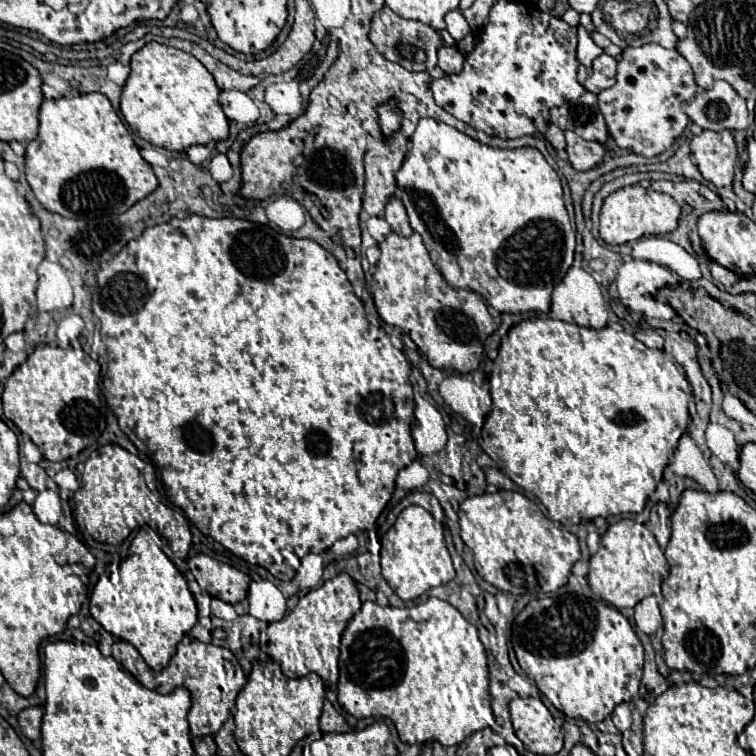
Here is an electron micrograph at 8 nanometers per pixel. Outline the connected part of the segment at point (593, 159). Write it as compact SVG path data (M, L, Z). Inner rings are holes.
M565 131L565 139L567 139L569 163L577 171L589 171L589 169L593 169L603 159L603 155L605 155L605 149L603 149L601 143L597 143L597 141L585 141L577 133L573 133L573 131Z

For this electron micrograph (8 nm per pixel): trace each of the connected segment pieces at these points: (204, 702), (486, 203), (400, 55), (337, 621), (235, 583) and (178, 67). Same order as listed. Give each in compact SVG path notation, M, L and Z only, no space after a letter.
M185 635L185 639L181 639L181 643L177 645L177 653L171 657L169 665L159 673L151 671L145 665L145 661L139 655L135 655L135 649L125 641L117 641L113 645L113 657L149 689L155 689L161 693L169 693L175 687L189 689L193 697L193 707L189 711L189 727L191 727L191 735L201 735L201 737L215 735L219 731L219 727L231 715L239 691L247 683L247 677L241 665L237 663L237 657L229 649L217 647L213 643L201 643L199 639L191 635Z
M421 119L417 123L415 133L411 135L411 149L407 153L407 159L403 163L403 167L397 171L395 179L397 179L397 197L403 201L407 215L409 215L409 223L411 229L417 231L423 237L425 247L431 253L431 259L435 263L435 267L441 271L441 275L445 277L445 281L455 287L455 289L467 289L467 291L475 291L477 295L481 295L481 299L491 305L493 309L501 311L501 313L525 313L525 311L543 311L549 313L549 305L551 305L551 293L555 289L557 283L561 283L561 279L565 277L565 273L569 271L569 267L573 265L573 253L575 253L575 229L569 223L569 215L565 211L563 205L563 191L561 191L561 183L559 183L559 175L555 173L555 169L545 161L545 157L541 155L539 149L535 147L521 147L521 149L493 149L489 145L483 145L471 137L467 137L465 133L457 131L455 127L449 127L445 123L437 123L435 119Z
M387 5L373 15L369 39L385 59L399 63L409 71L431 71L437 65L437 49L443 45L443 39L441 35L437 35L435 29L421 21L401 19Z
M339 573L337 577L325 581L321 587L311 589L305 597L301 597L295 609L281 621L269 623L263 651L271 655L281 665L281 671L291 679L305 677L307 673L317 673L325 685L335 685L339 673L337 661L341 633L359 609L361 599L355 581L347 573Z
M202 553L187 559L187 563L197 583L207 589L211 597L227 603L239 603L247 597L247 587L251 579L235 567Z
M147 43L131 57L131 73L121 95L121 113L131 129L155 147L187 151L193 145L213 145L229 137L229 119L219 103L221 89L205 65L193 55Z

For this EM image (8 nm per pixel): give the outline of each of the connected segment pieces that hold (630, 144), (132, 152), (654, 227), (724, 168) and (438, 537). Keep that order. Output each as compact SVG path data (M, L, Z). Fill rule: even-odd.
M647 43L623 49L617 65L617 83L599 93L599 109L619 147L645 157L655 157L669 149L689 125L689 117L681 107L683 103L695 99L695 95L697 85L687 59L677 49Z
M103 93L41 103L39 135L27 145L25 175L47 211L71 219L125 213L159 185L151 165L141 157L131 133Z
M629 185L611 193L601 207L601 225L599 235L609 245L621 245L627 241L635 241L643 235L665 235L677 229L681 207L673 201L671 195L645 189L641 185Z
M701 131L691 141L699 171L715 187L731 187L737 163L737 145L731 131Z
M411 505L403 509L395 525L382 536L380 541L382 546L381 573L387 579L389 587L403 601L411 601L433 587L445 585L455 575L451 555L445 547L441 523L435 521L433 515L419 505Z

